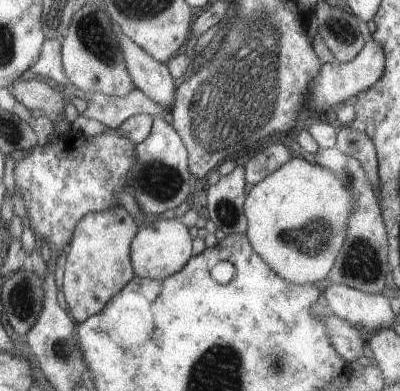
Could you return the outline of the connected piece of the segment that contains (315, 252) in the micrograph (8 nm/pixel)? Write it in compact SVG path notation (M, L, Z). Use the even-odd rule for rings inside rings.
M299 155L290 157L288 162L252 186L243 200L242 208L247 222L247 240L278 276L298 285L322 286L344 242L346 220L351 218L352 208L356 208L356 204L352 192L340 184L331 169L316 164L305 155Z

